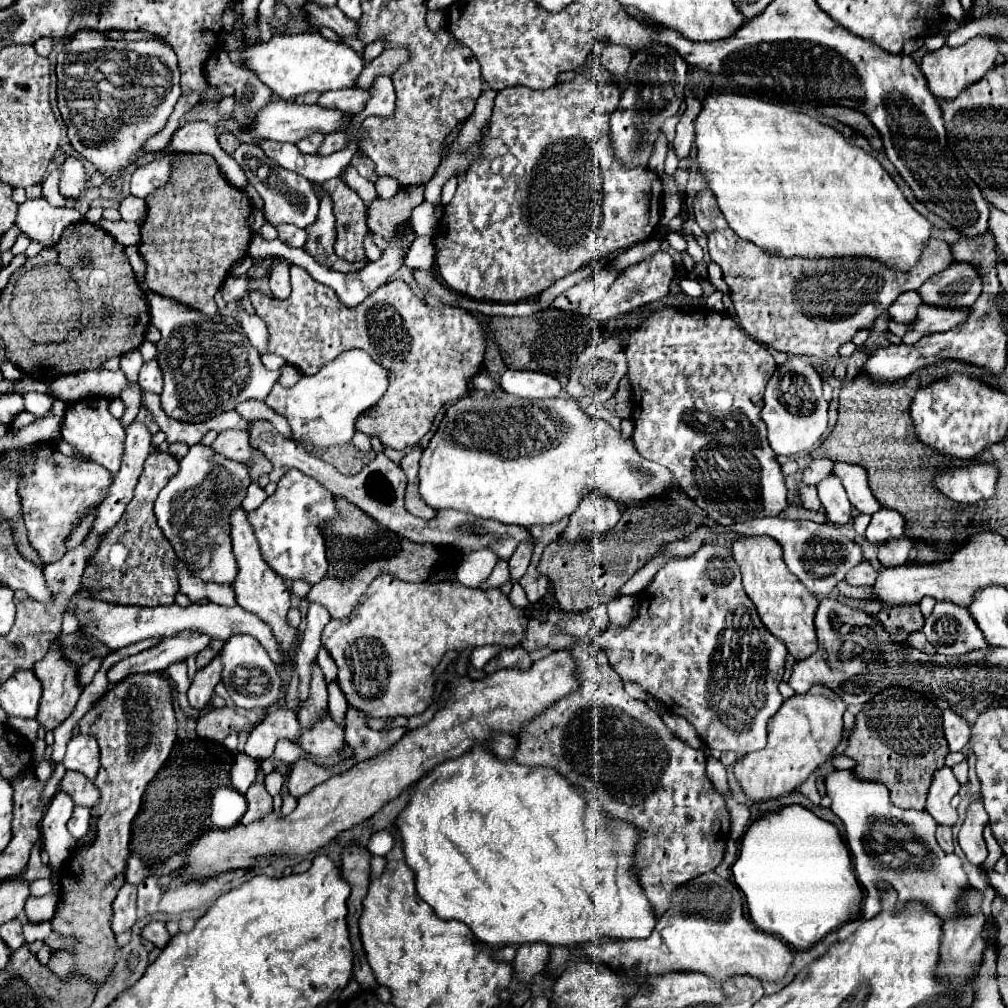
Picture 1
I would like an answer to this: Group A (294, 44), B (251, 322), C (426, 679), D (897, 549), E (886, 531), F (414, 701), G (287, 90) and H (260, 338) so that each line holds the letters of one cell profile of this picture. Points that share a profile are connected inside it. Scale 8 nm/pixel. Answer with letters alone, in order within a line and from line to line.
A G
B H
C F
D
E

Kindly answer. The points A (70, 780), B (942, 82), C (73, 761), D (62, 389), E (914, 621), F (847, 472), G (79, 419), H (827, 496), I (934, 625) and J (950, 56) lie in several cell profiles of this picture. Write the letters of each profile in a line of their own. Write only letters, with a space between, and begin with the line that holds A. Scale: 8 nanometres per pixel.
A
B J
C
D
E
F
G
H
I

